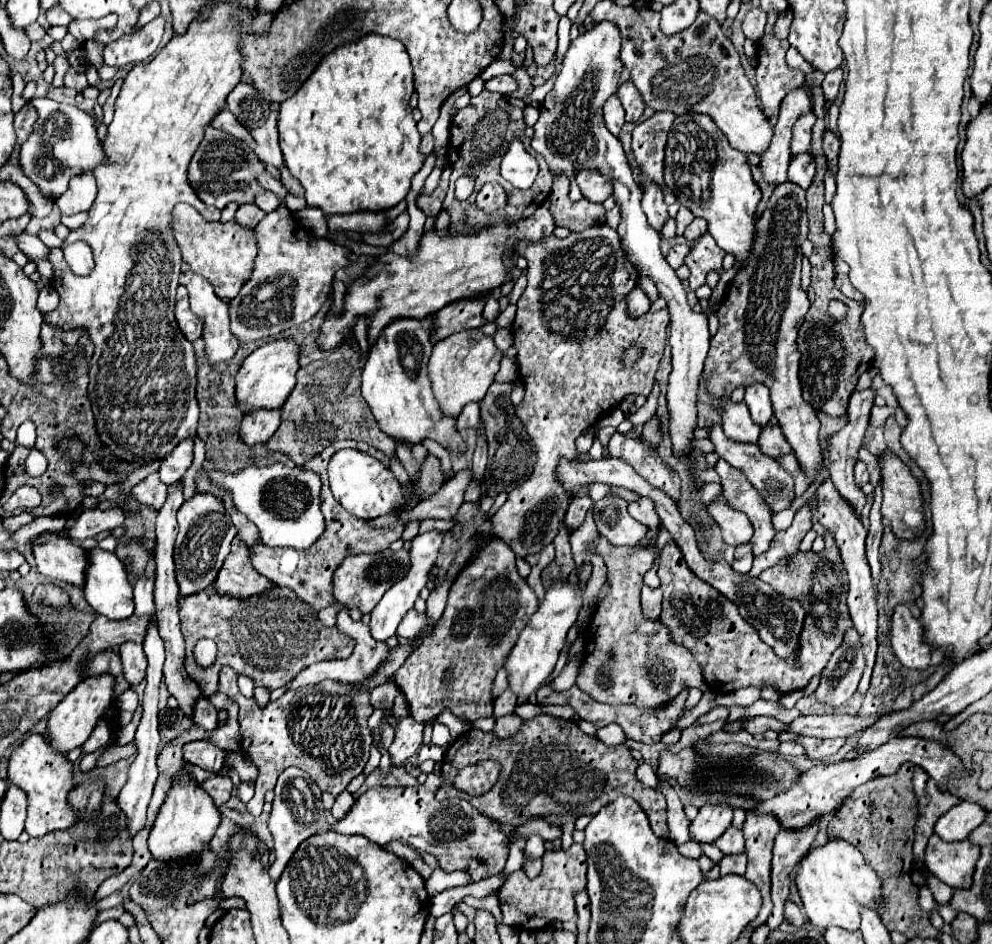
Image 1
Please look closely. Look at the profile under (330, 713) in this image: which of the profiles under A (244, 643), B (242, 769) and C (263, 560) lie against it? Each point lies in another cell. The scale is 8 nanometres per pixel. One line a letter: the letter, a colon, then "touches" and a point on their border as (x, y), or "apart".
A: touches (231, 667)
B: touches (251, 763)
C: apart

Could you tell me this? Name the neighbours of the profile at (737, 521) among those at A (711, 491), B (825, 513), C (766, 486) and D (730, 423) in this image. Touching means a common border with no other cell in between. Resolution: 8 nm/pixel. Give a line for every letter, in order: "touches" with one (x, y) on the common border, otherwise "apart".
A: touches (714, 500)
B: apart
C: apart
D: apart

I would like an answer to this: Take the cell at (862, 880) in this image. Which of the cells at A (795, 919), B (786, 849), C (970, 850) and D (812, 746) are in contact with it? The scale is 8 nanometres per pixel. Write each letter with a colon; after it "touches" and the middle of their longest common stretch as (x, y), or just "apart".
A: touches (803, 912)
B: touches (804, 856)
C: apart
D: apart

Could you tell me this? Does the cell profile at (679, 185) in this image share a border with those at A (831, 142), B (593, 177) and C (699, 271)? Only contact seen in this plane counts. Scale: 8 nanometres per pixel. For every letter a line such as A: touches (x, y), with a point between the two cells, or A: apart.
A: apart
B: apart
C: touches (715, 242)

